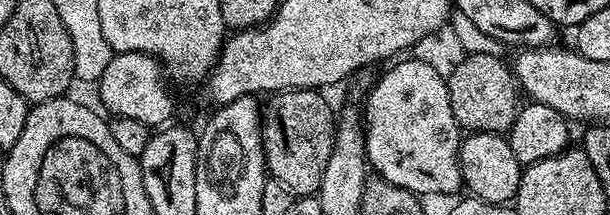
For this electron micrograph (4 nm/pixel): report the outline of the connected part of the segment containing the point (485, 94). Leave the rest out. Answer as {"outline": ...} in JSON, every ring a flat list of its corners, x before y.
{"outline":[[469,54,454,68,452,74,447,76,448,91,450,92,450,108,454,108,456,123,465,131,481,134,504,134,511,130,516,112,522,105,522,94,518,89,516,76,511,65,504,63,503,57,486,54]]}

